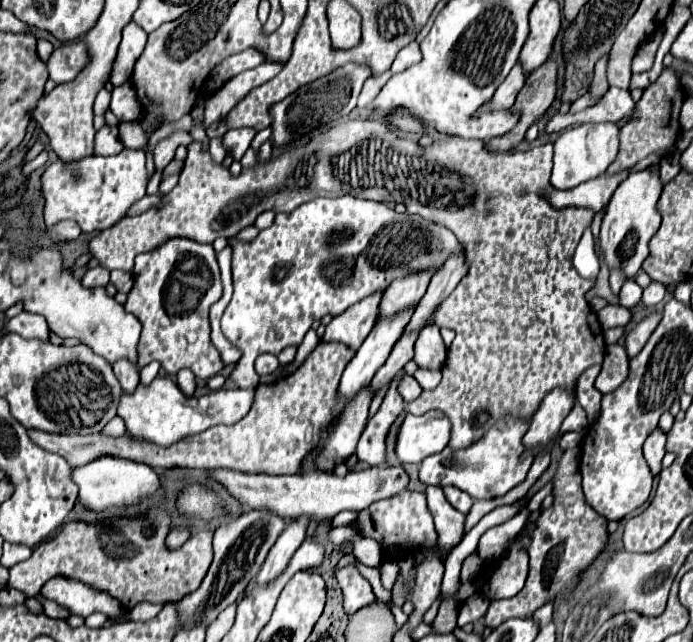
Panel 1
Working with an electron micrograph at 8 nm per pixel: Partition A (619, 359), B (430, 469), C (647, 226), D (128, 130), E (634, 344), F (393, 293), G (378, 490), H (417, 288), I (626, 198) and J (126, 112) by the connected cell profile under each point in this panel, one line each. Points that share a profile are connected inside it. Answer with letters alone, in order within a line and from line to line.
A
B
C I
D
E
F H
G
J

